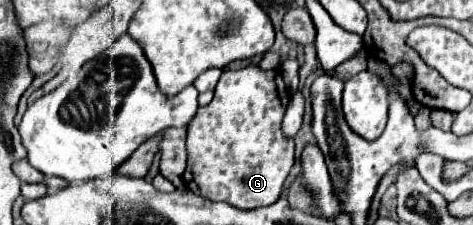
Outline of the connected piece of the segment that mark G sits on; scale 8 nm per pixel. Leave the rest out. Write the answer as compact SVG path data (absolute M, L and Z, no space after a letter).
M247 65L239 71L223 69L213 101L199 107L197 117L187 129L187 169L183 173L185 187L205 199L225 201L237 209L255 209L277 201L277 197L283 193L285 177L295 161L293 139L287 139L281 133L281 119L285 115L289 97L291 95L279 69L265 71L259 65Z

